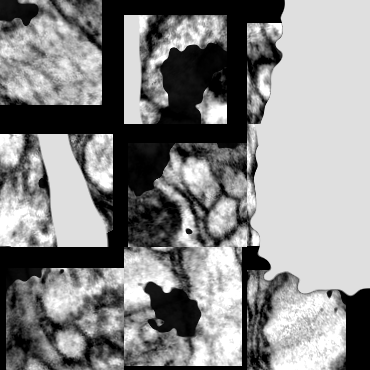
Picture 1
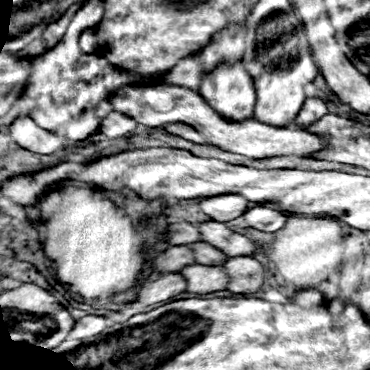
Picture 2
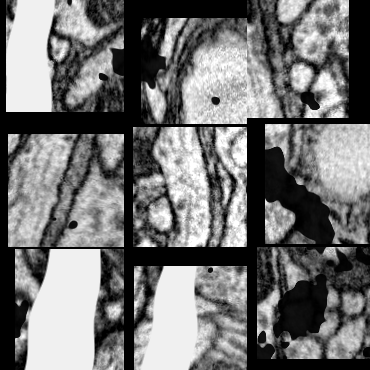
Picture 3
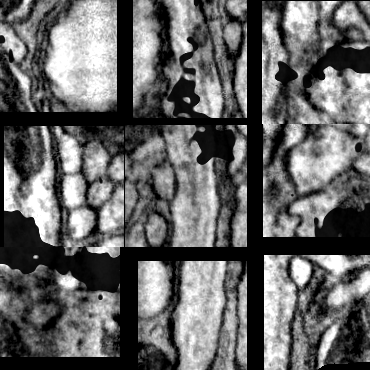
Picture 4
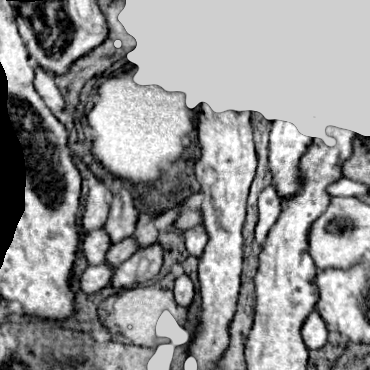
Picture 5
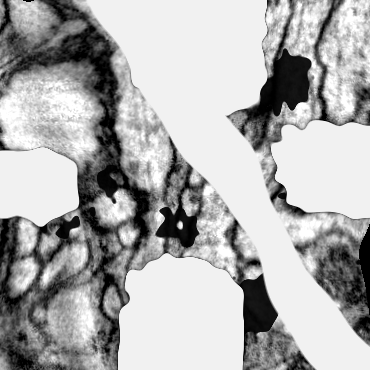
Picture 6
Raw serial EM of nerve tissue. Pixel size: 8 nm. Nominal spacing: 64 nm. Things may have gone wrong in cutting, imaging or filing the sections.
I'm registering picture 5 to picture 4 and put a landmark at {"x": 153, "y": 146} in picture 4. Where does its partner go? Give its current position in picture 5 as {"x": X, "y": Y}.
{"x": 188, "y": 204}

